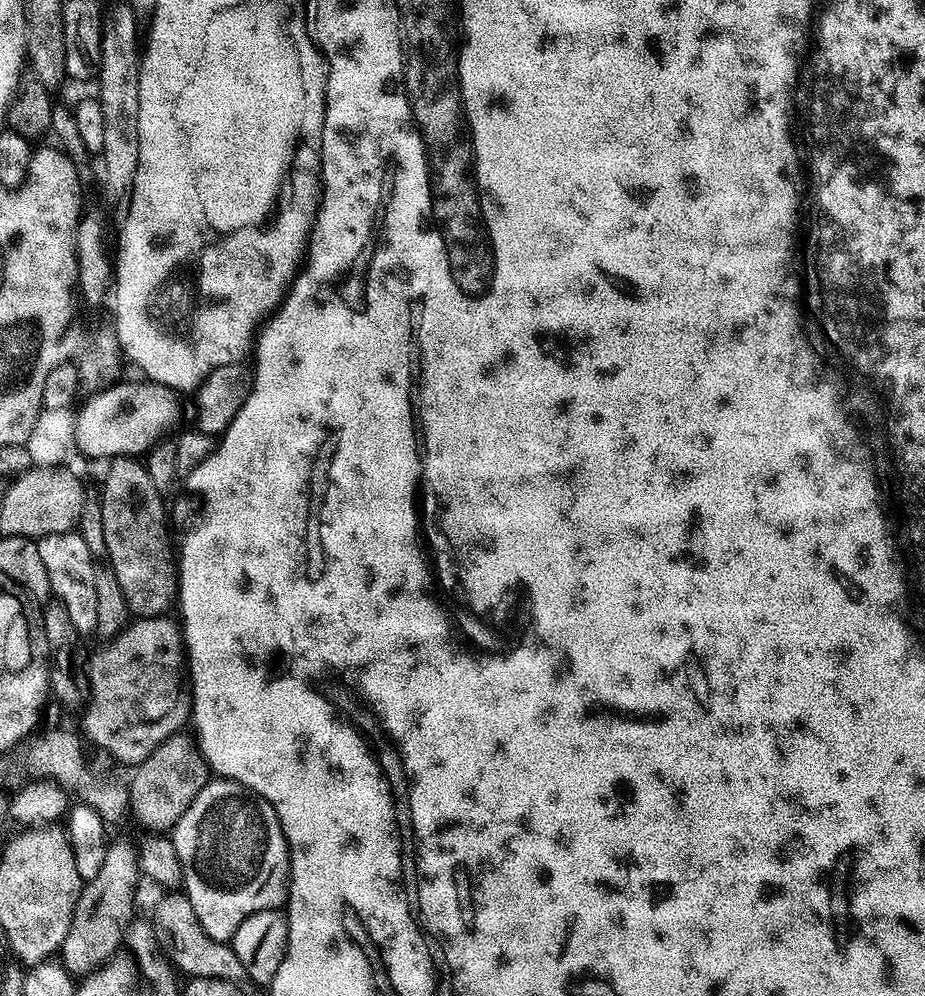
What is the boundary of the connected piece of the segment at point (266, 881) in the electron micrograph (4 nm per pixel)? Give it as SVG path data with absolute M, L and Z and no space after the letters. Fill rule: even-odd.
M209 779L194 802L190 802L186 814L182 814L176 827L171 829L170 838L174 842L176 857L184 867L182 891L194 906L202 929L210 938L231 941L238 926L242 926L250 914L285 907L290 891L288 839L284 837L271 802L263 800L257 792L251 792L236 780Z

